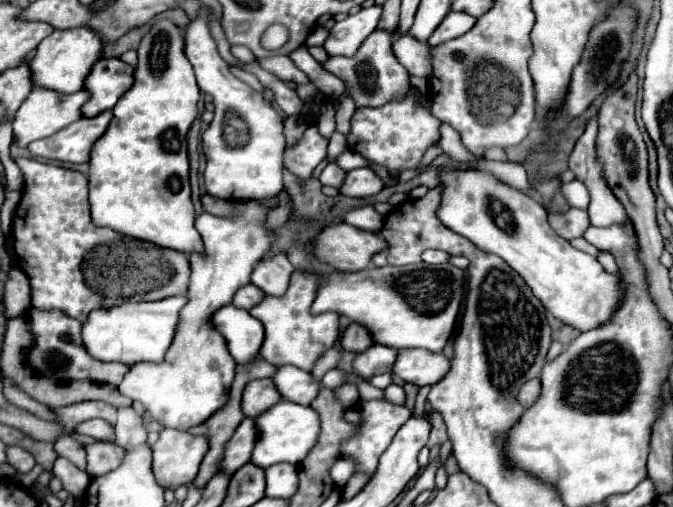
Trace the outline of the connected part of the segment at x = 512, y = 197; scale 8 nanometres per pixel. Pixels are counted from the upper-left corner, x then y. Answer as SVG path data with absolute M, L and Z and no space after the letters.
M470 169L470 171L440 171L440 207L436 211L438 219L448 227L454 229L454 233L464 235L474 245L478 245L482 251L492 251L494 255L502 257L516 273L522 275L526 285L534 291L536 297L540 297L542 305L562 323L578 329L588 331L604 321L608 321L616 309L618 303L618 275L606 273L596 257L578 251L570 245L568 239L560 237L550 225L546 209L534 201L532 197L524 195L522 191L502 183L498 177L494 177L488 171Z

